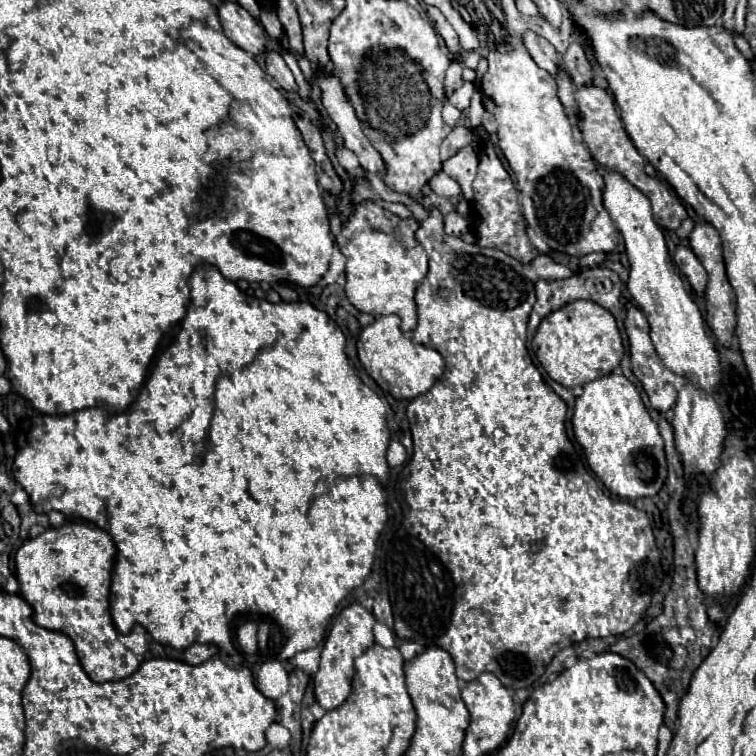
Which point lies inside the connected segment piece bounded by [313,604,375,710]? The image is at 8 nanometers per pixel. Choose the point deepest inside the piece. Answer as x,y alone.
350,634

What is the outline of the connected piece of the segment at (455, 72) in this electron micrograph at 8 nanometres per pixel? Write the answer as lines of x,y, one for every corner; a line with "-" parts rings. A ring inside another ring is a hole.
451,62
447,72
445,72
445,94
449,96
455,88
461,86
461,72
463,72
463,66
457,64
457,62

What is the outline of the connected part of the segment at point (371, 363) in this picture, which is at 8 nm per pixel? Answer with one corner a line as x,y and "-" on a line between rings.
395,314
381,316
373,324
365,326
359,334
357,350
361,364
373,376
373,380
384,392
399,400
411,400
425,394
445,374
445,358
435,348
415,344
411,338
407,338
401,330
401,318

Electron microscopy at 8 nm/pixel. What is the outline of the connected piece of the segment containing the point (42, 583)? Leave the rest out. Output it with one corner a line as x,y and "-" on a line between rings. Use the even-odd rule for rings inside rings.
65,524
26,540
15,554
20,595
31,604
33,620
45,630
67,634
93,682
123,680
139,670
147,634
121,634
110,614
110,587
117,546
109,532
91,524

